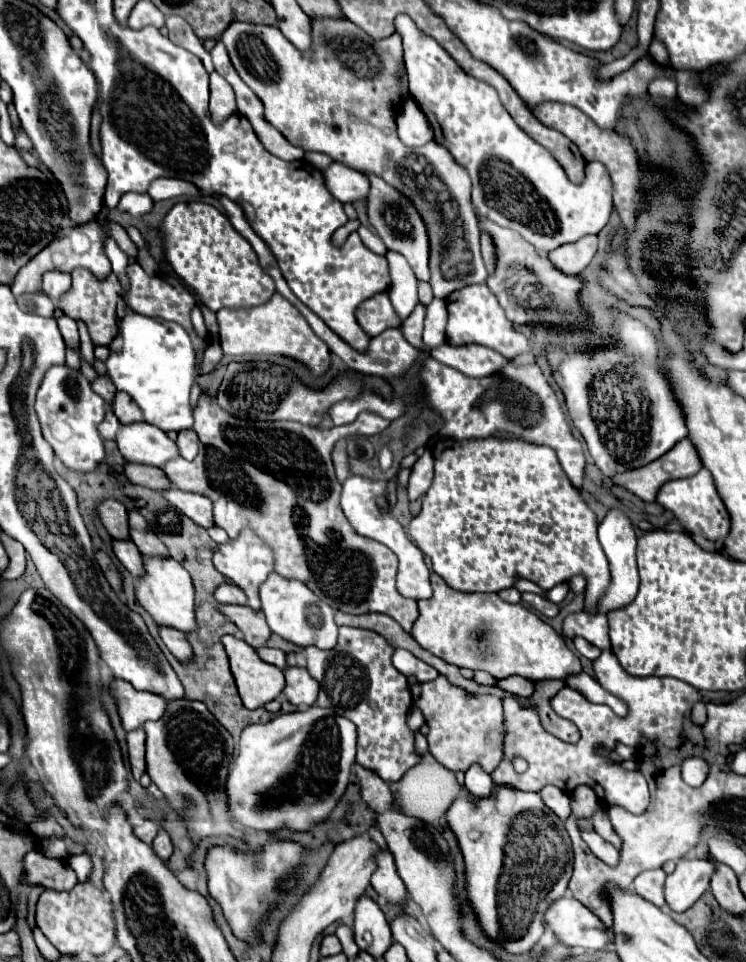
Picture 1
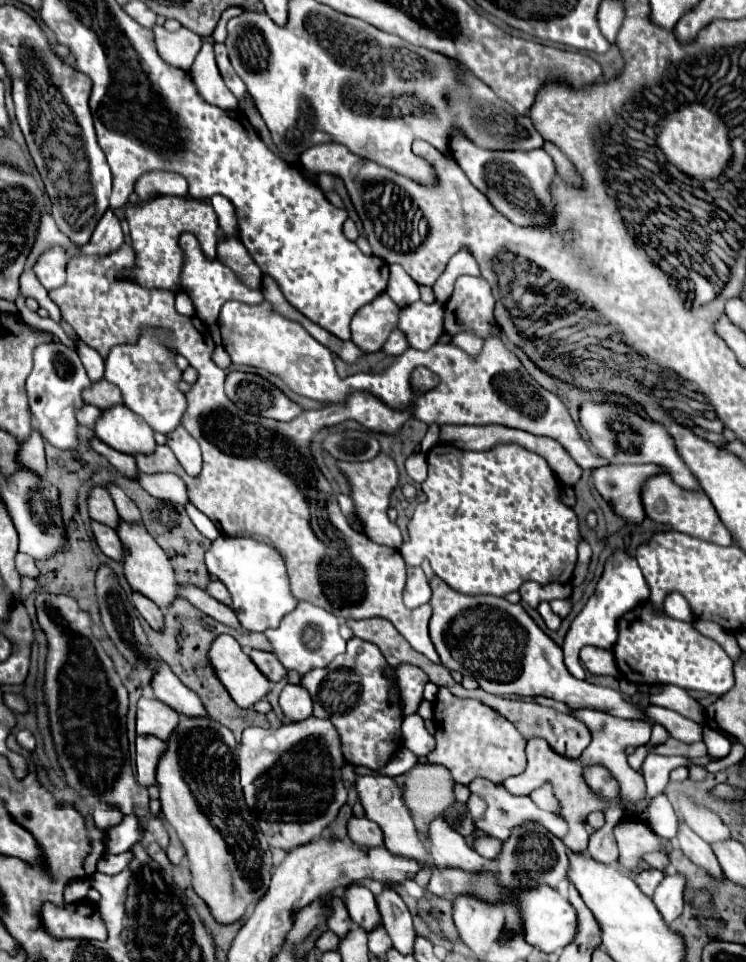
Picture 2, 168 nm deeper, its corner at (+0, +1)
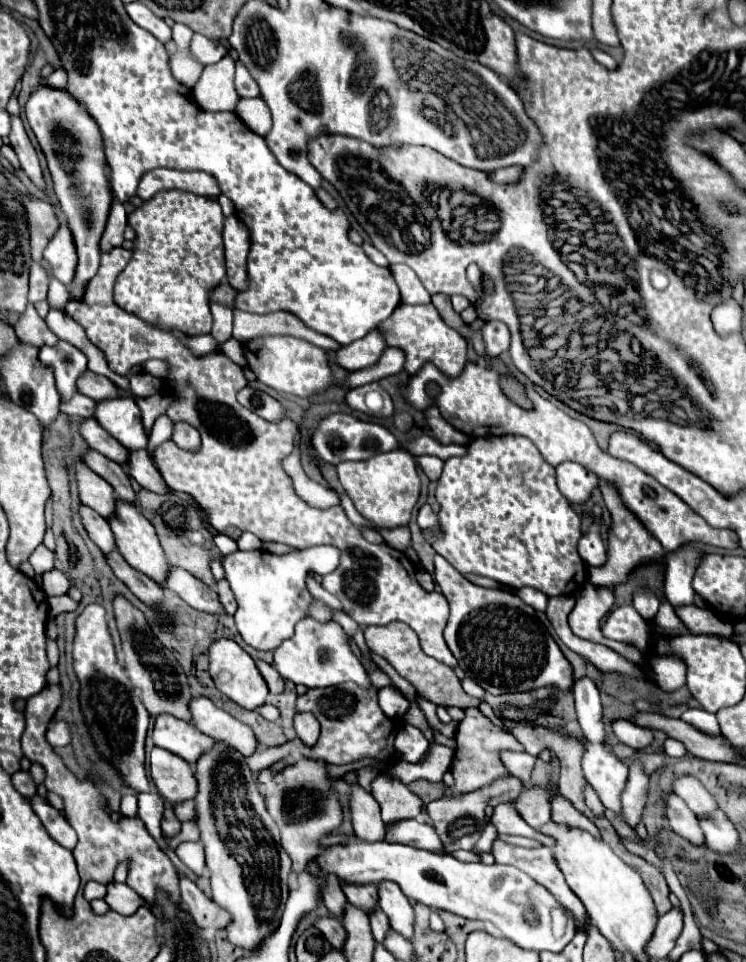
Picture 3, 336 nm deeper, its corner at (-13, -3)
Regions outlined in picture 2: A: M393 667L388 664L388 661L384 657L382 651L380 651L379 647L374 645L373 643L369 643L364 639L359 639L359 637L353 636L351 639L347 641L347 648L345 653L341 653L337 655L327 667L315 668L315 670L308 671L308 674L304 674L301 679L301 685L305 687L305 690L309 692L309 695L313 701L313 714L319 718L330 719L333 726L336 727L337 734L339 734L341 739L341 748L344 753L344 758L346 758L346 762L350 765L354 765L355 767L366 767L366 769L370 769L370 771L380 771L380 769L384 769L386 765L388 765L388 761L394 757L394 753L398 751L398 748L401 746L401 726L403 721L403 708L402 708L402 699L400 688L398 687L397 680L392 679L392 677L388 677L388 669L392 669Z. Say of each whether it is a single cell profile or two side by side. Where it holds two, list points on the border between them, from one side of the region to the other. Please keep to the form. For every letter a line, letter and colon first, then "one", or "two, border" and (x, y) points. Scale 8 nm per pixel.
A: one

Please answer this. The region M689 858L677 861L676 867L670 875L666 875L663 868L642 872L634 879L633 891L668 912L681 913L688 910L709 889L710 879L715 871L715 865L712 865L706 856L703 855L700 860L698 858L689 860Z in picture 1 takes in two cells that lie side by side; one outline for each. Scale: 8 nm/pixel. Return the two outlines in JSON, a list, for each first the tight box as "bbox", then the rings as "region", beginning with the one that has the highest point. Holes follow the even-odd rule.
[{"bbox":[663,855,715,913],"region":[[[704,855],[700,860],[689,858],[677,861],[675,869],[664,882],[663,892],[668,912],[681,913],[688,910],[709,889],[715,865]]]},{"bbox":[633,868,666,910],"region":[[[663,868],[642,872],[634,879],[633,891],[648,900],[648,902],[652,902],[652,904],[666,910],[663,892],[666,877]]]}]

